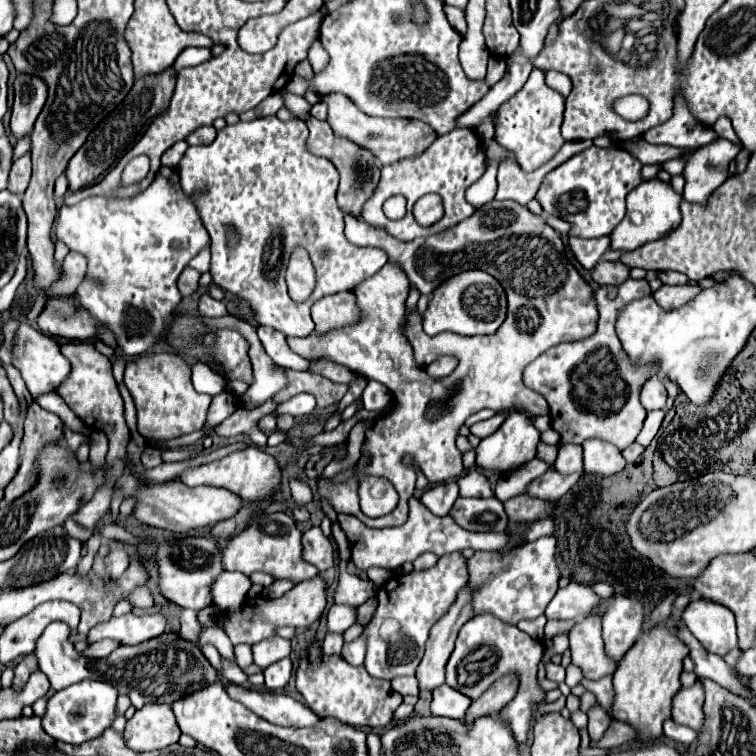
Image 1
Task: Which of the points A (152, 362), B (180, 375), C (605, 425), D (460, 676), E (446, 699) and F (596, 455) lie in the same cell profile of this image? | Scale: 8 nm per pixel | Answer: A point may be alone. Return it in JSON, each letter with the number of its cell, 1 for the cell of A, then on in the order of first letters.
{"A":1,"B":1,"C":2,"D":3,"E":4,"F":5}

